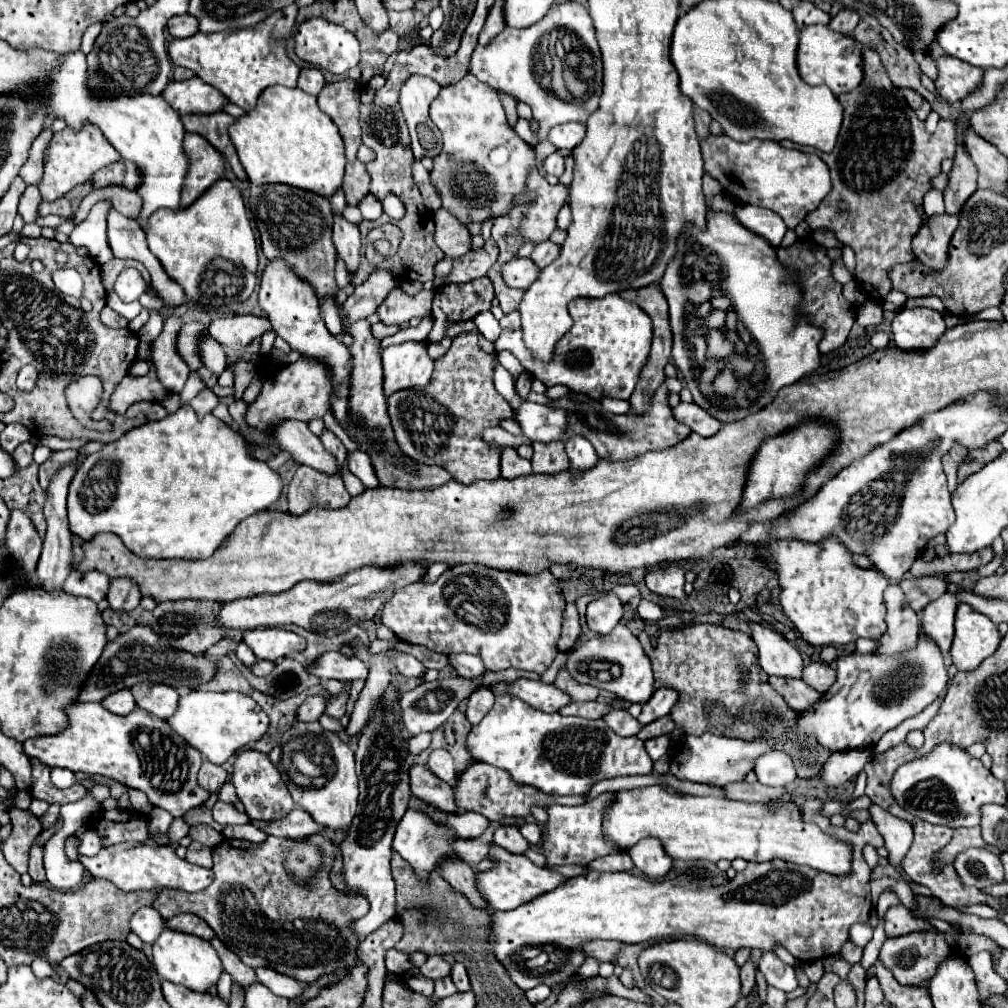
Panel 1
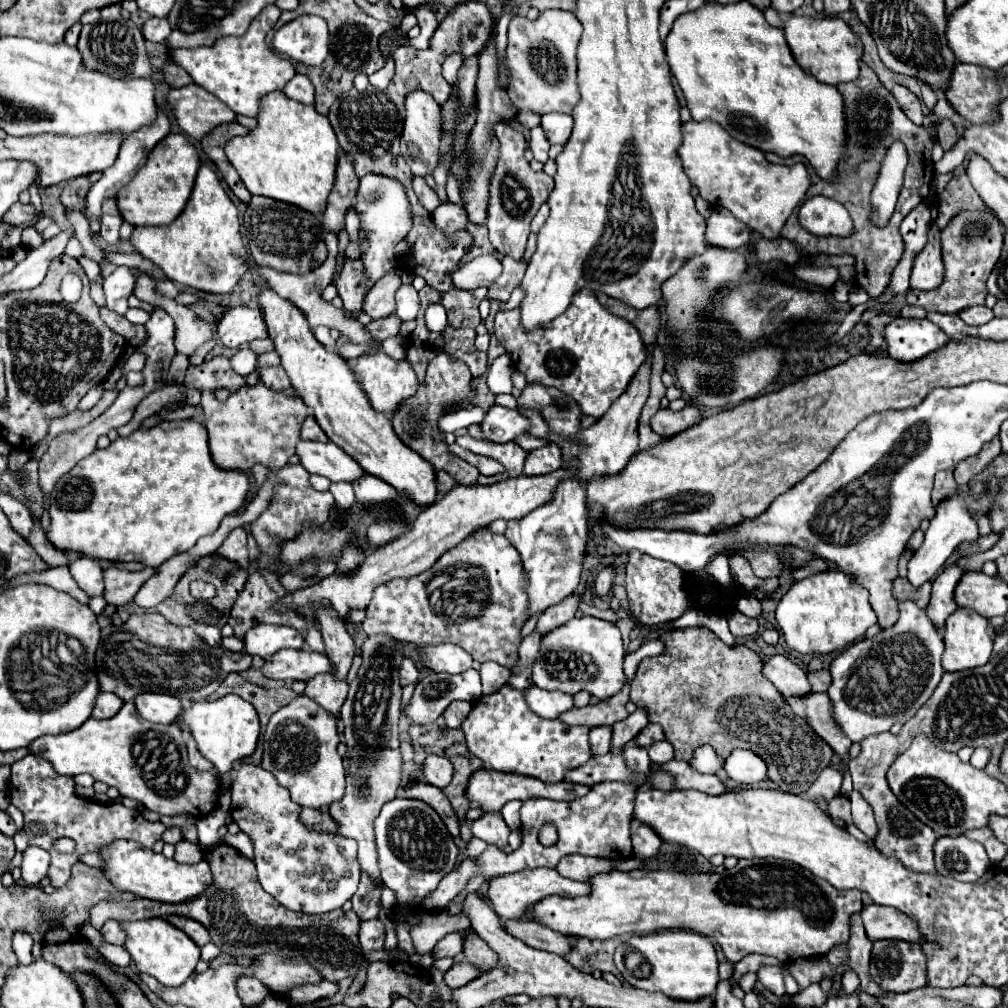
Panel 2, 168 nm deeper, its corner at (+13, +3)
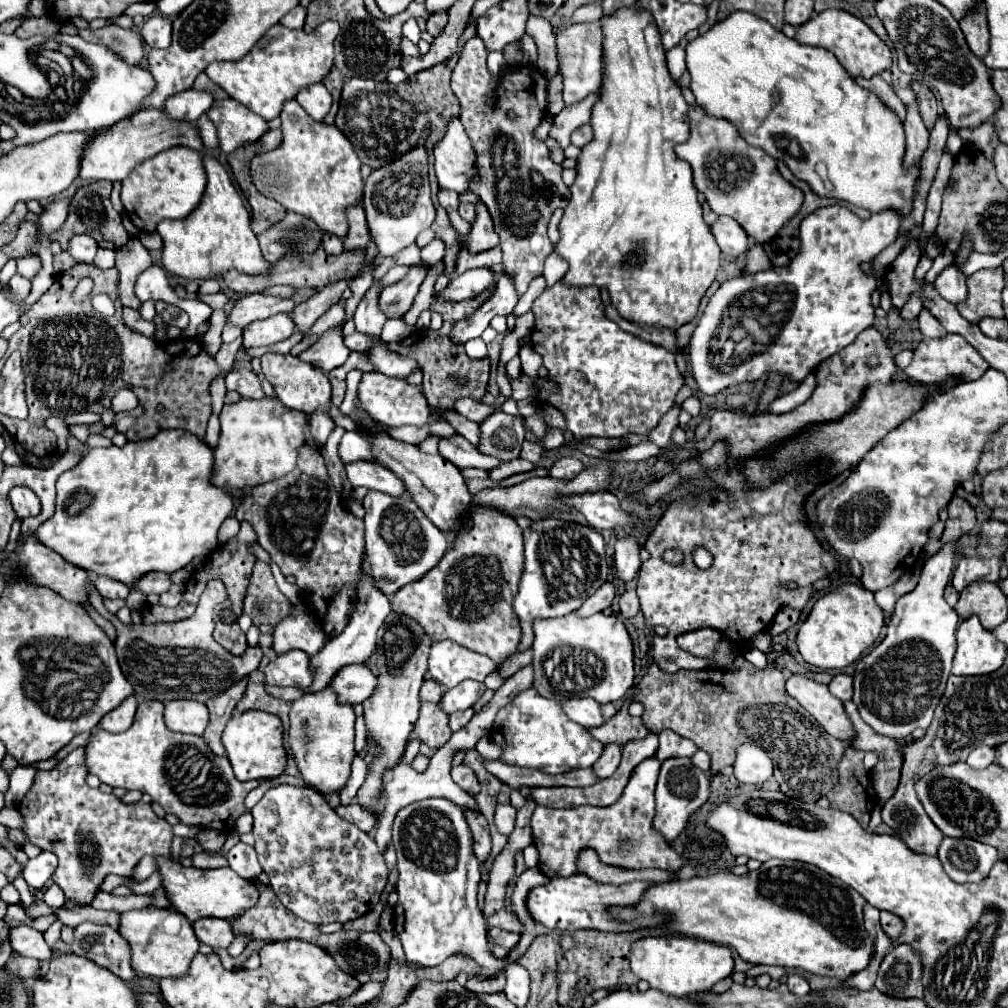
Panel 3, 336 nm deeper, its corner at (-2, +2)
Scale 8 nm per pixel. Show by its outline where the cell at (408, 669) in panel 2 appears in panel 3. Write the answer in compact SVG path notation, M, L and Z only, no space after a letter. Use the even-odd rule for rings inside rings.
M425 679L421 685L421 701L431 701L431 703L439 703L439 697L445 693L445 687L439 685L433 679Z

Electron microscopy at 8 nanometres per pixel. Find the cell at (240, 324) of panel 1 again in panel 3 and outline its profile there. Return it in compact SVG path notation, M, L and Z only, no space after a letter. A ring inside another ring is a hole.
M277 313L267 319L259 319L249 323L243 329L243 347L265 347L279 341L285 341L295 331L295 323L291 321L291 313Z

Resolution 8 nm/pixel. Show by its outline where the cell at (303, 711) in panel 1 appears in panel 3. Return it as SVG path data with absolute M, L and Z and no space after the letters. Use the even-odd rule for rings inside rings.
M345 665L335 673L329 689L341 705L363 703L375 689L375 675L365 665Z

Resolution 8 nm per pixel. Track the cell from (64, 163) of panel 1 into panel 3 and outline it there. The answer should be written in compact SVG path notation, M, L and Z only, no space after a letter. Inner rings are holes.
M145 109L139 111L135 117L115 123L111 129L95 135L87 143L79 163L79 177L91 181L99 181L99 179L123 181L141 161L175 145L185 145L201 151L201 137L193 125L173 123L167 119L165 113L161 113L161 109Z

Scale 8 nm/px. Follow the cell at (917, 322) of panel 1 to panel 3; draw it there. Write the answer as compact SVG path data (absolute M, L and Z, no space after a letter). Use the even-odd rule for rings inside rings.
M947 333L943 337L931 339L931 337L923 337L919 341L919 345L913 351L913 361L911 365L905 369L905 373L915 379L917 383L941 383L947 377L957 377L959 381L975 381L979 379L985 371L989 369L987 361L983 361L983 357L979 357L977 349L971 347L961 335L957 333Z

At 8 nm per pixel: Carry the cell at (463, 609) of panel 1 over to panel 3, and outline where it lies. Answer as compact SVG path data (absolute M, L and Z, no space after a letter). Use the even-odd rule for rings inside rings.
M475 507L473 527L459 533L439 565L393 595L391 611L415 619L431 641L451 639L501 665L517 653L521 643L521 625L513 611L513 597L517 595L523 565L523 535L515 519L495 509Z

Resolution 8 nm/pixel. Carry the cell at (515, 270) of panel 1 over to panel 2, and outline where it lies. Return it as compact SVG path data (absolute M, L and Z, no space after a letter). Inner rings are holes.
M478 256L452 274L452 284L458 290L476 290L478 286L488 286L500 272L502 264L498 258Z

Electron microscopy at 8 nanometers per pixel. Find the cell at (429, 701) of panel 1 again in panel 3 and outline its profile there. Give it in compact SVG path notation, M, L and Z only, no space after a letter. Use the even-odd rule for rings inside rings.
M467 679L467 681L461 681L457 687L445 691L445 695L441 697L441 709L451 715L459 709L467 709L467 707L473 707L481 695L485 693L485 685L479 683L479 681L473 681L473 679Z

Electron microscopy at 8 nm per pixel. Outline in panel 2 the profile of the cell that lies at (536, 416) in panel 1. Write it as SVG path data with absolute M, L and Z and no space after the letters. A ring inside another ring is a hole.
M492 406L484 420L480 422L480 430L486 440L490 442L512 442L518 434L524 434L526 428L530 426L528 418L524 418L518 410L502 408L502 406Z

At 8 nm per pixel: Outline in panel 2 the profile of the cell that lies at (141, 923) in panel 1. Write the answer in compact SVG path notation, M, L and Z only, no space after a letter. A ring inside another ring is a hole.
M108 920L100 932L102 932L104 942L108 942L108 944L124 944L124 932L120 928L120 922Z

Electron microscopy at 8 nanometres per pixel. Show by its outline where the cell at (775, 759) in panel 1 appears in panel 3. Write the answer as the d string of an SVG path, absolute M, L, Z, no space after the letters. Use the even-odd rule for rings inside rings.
M741 745L733 763L735 779L749 785L763 785L773 775L773 763L757 745Z

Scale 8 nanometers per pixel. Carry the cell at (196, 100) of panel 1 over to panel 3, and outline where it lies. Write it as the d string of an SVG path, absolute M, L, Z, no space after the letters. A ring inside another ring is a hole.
M231 97L213 101L207 117L217 127L219 149L223 153L231 153L239 145L259 139L269 129L263 117L255 115L251 109L243 107Z

